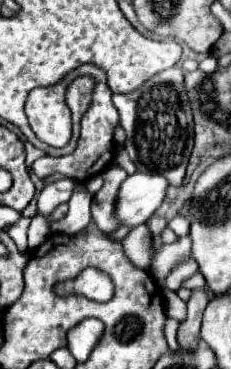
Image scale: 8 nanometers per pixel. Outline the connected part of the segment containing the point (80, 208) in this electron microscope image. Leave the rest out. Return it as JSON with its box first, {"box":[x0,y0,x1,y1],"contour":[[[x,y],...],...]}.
{"box":[50,182,92,236],"contour":[[[76,182],[76,189],[68,202],[70,204],[68,214],[62,220],[52,222],[50,230],[68,236],[78,234],[82,228],[90,224],[90,202],[92,202],[92,194],[86,190],[86,184]]]}

